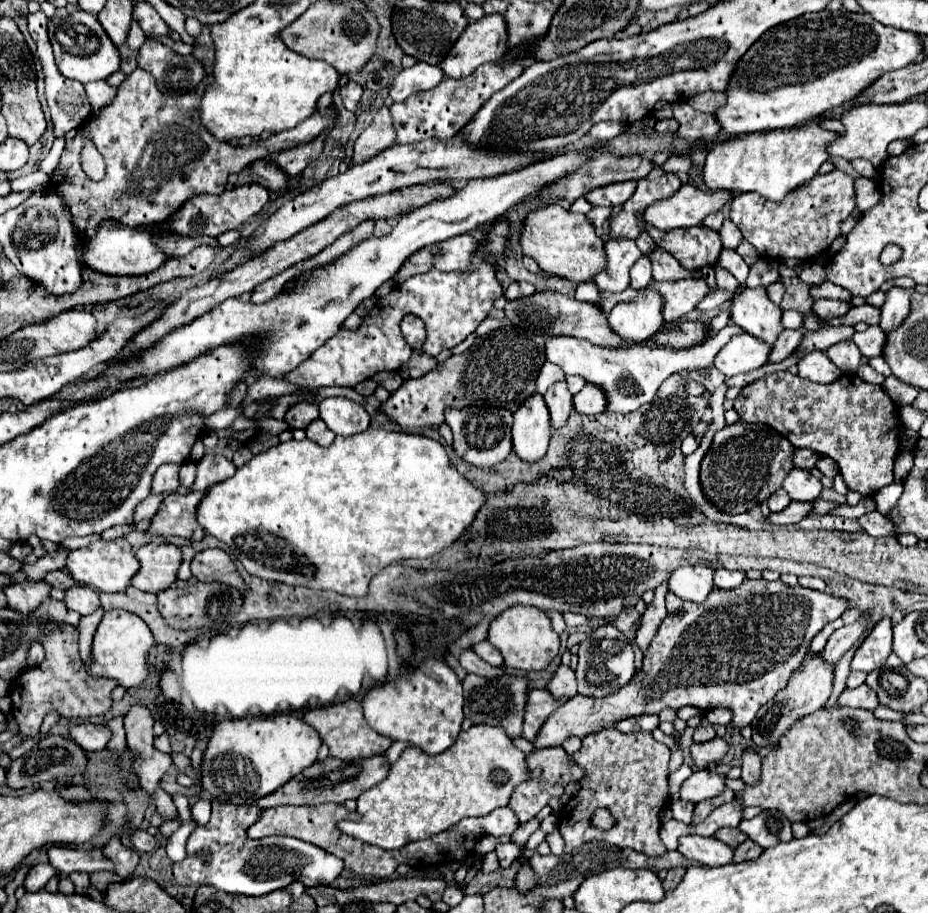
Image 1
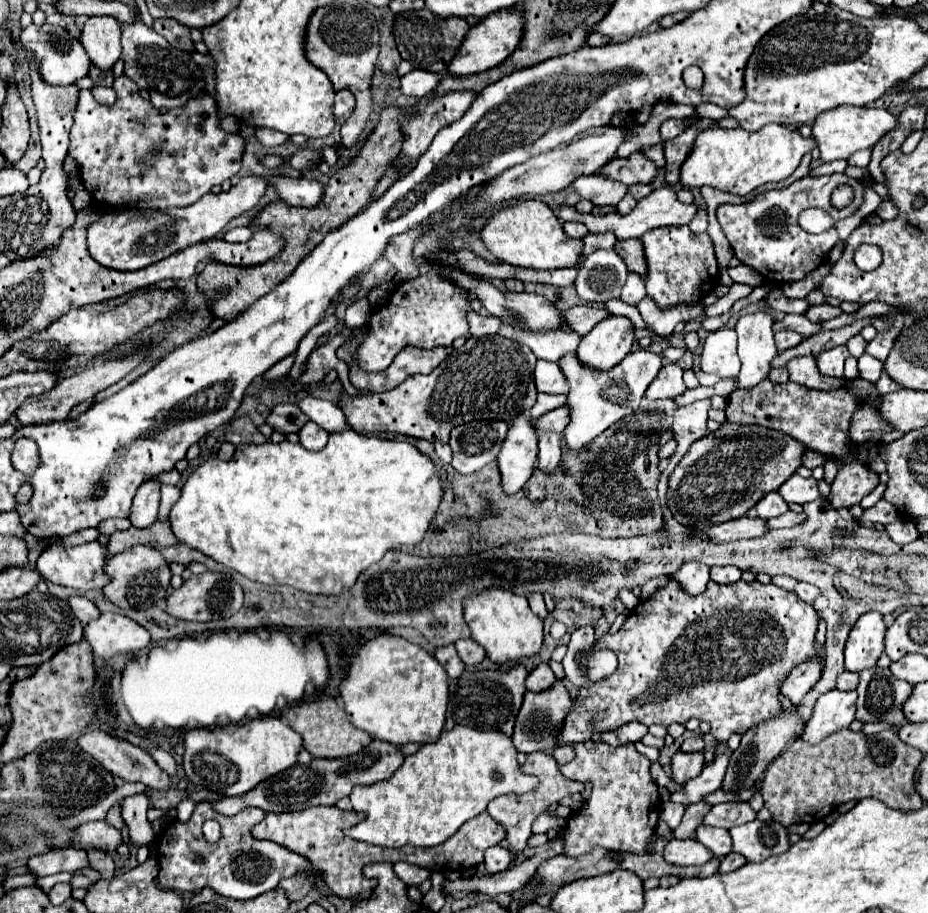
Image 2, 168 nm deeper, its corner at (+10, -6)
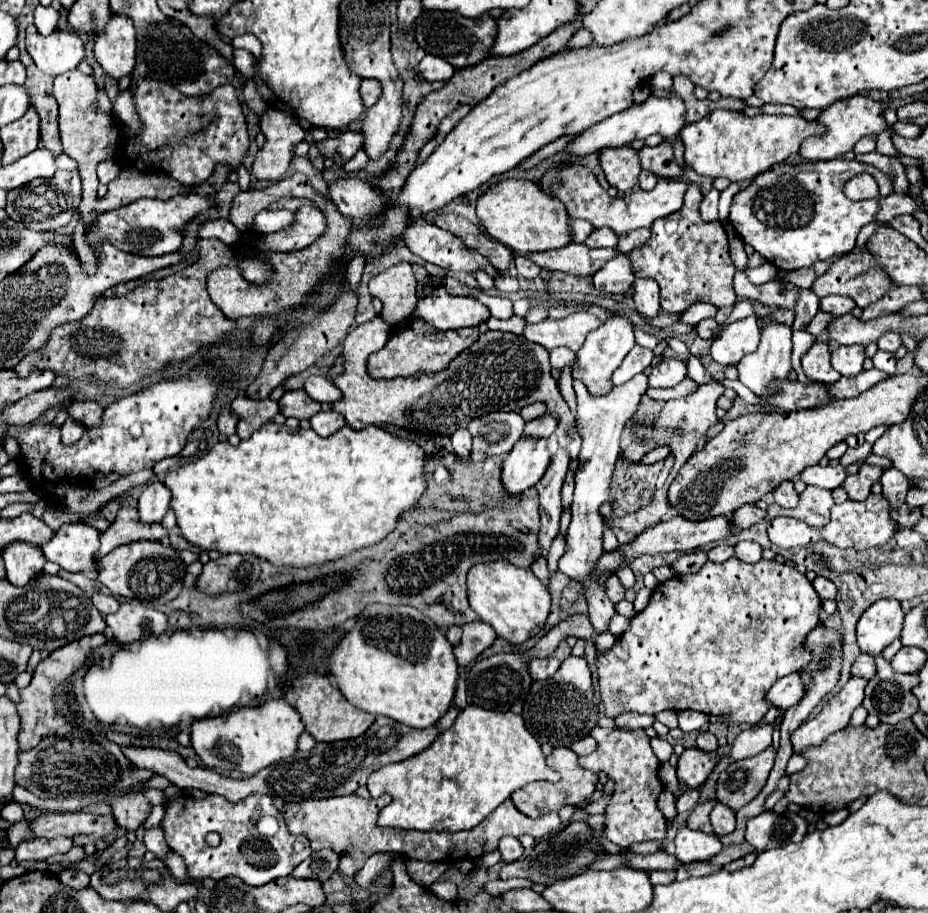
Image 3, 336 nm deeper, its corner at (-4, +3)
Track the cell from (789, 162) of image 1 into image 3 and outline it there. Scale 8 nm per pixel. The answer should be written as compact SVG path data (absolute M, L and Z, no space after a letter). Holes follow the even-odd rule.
M714 110L698 122L686 124L678 138L684 144L684 162L702 176L724 176L730 182L752 180L760 172L766 172L778 162L786 162L798 154L800 144L812 136L824 132L822 124L808 122L800 116L744 116L732 110Z

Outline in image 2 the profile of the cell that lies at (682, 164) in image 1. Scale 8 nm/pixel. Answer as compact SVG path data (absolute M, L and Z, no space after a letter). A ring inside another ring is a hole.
M658 143L658 145L652 145L652 147L646 147L644 149L644 155L656 163L658 169L664 169L666 167L666 157L664 157L664 147Z

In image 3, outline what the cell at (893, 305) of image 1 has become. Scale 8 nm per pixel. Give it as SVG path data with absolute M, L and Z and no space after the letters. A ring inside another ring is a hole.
M886 332L882 336L882 340L878 340L878 348L884 350L884 352L890 352L890 354L896 354L896 350L902 346L902 338L894 332Z

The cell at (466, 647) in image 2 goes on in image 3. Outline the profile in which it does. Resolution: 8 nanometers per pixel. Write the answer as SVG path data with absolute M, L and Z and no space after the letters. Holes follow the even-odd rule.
M476 620L470 624L464 624L464 634L462 640L454 646L454 654L456 654L456 662L460 666L470 664L472 660L476 660L496 638L496 632L490 624Z

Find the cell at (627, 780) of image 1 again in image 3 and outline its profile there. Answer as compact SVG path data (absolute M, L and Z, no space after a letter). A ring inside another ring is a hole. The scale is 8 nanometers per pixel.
M594 728L592 736L598 742L598 748L592 754L580 758L578 762L592 772L600 772L600 770L608 772L616 782L614 796L606 808L606 828L604 828L606 838L622 848L628 848L634 842L646 842L646 840L664 842L666 818L656 808L658 794L664 788L658 778L660 762L650 748L648 734L642 728L638 730Z

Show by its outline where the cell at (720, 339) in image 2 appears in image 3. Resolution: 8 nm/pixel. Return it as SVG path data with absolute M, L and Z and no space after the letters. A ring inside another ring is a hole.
M756 316L730 322L712 342L712 358L718 364L738 364L760 344L760 326Z

